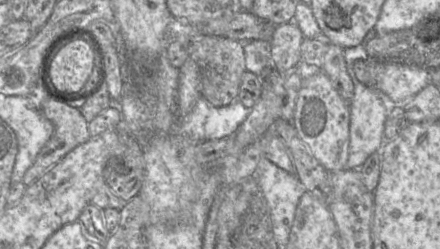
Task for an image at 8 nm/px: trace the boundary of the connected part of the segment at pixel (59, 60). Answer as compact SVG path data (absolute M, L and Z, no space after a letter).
M82 39L64 45L50 65L50 79L60 91L78 92L89 81L96 69L91 46Z

